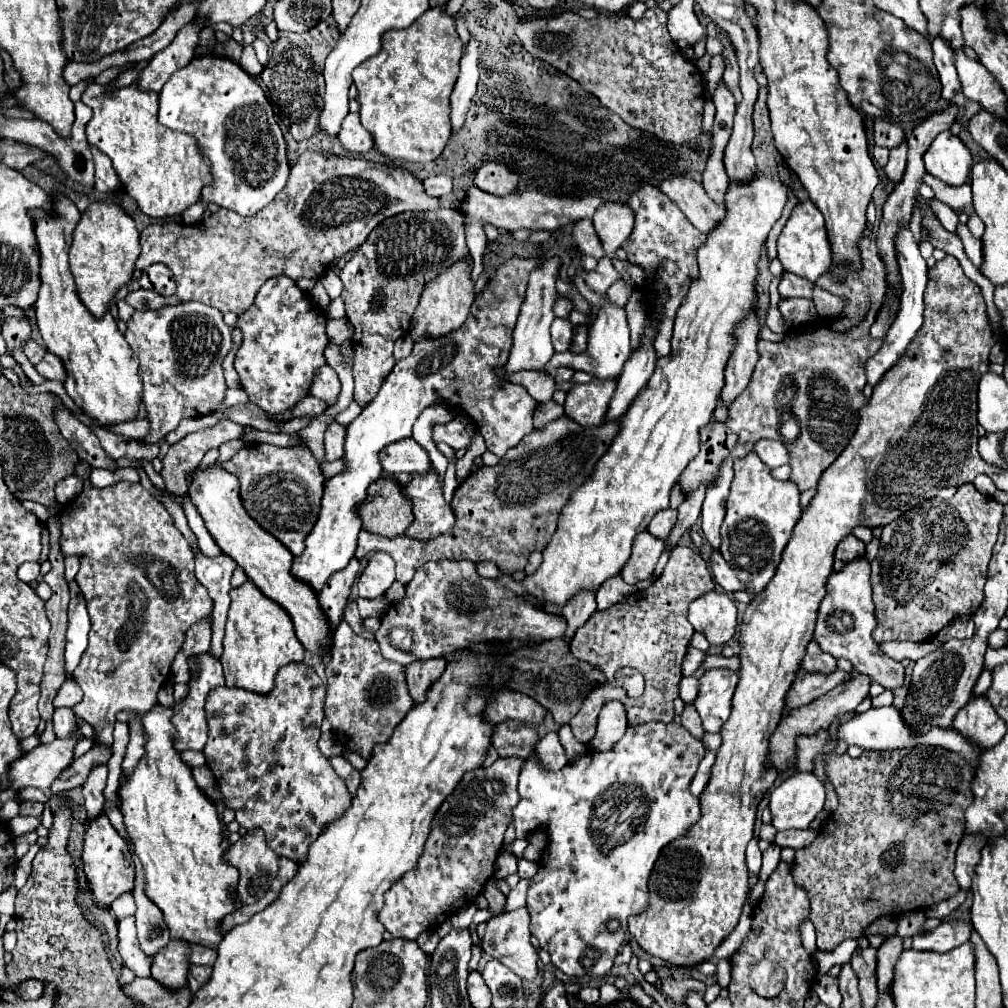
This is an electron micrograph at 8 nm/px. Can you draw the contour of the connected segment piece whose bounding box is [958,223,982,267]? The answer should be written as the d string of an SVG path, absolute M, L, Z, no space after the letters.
M958 225L958 235L960 235L960 239L962 239L962 243L964 243L964 251L966 251L966 255L968 255L968 259L976 265L976 267L980 267L980 263L982 263L982 241L978 239L978 237L974 237L972 233L970 233L970 229L966 227L966 225Z

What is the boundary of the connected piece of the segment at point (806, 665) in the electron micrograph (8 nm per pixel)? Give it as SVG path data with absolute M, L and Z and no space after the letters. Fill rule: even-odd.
M810 641L810 645L806 647L806 655L802 659L802 669L810 671L810 673L832 673L836 671L836 659L830 657L828 653L822 653L818 649L816 641Z

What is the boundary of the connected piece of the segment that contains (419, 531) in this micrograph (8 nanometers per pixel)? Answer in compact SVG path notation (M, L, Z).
M432 469L428 475L412 475L412 481L402 485L402 493L412 501L414 509L414 523L406 529L406 535L412 539L434 539L442 533L446 533L454 525L454 515L450 505L446 505L442 497L442 489L438 485L438 475Z

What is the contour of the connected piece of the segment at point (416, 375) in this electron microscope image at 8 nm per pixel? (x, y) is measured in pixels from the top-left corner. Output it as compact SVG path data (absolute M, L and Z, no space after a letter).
M510 259L510 261L506 261L498 269L496 277L476 297L466 323L458 331L454 331L454 333L450 333L446 337L440 337L440 339L416 341L412 355L394 365L392 373L386 377L386 381L380 387L378 395L362 409L362 413L346 429L344 455L342 455L344 471L330 477L324 483L324 495L322 495L318 521L316 521L314 529L310 531L310 535L304 541L306 543L304 553L294 559L292 575L306 581L312 589L320 591L322 585L328 581L328 577L332 573L336 573L336 571L340 571L340 569L344 569L348 565L348 561L354 557L356 539L358 539L358 533L362 529L358 507L366 501L368 487L374 481L378 481L380 475L384 473L380 453L382 453L382 449L386 445L396 443L396 441L406 439L406 437L412 437L412 425L416 423L418 415L426 407L430 407L434 403L448 403L454 409L462 409L462 411L470 413L474 423L478 423L478 431L482 433L488 451L492 451L498 457L502 457L510 447L518 445L522 441L522 437L526 437L530 433L530 429L534 429L532 413L534 413L536 401L528 395L528 391L522 385L504 385L502 389L498 389L496 375L492 373L492 369L502 367L506 363L506 359L508 359L508 353L510 353L510 347L512 347L512 329L516 325L516 317L518 317L520 305L522 305L524 295L526 295L528 275L536 265L538 265L538 259Z

